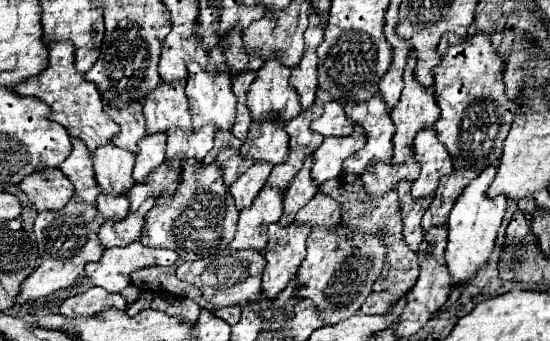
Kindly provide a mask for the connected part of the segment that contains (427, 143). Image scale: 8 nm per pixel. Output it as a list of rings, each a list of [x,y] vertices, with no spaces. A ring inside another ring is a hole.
[[[423,129],[415,137],[415,159],[421,165],[421,175],[411,187],[413,199],[433,195],[439,187],[439,179],[453,171],[451,157],[443,143],[437,139],[435,129]]]

